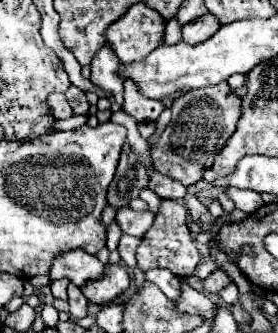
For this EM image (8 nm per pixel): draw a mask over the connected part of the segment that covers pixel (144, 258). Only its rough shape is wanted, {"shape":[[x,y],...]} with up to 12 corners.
{"shape":[[163,200],[137,246],[143,270],[191,276],[199,250],[187,210]]}

